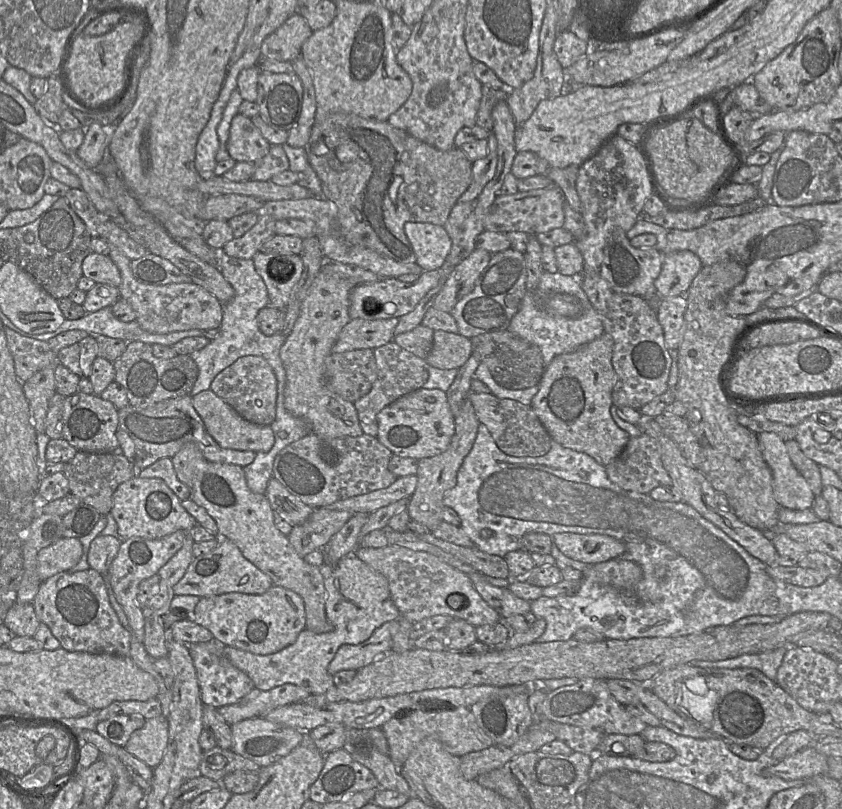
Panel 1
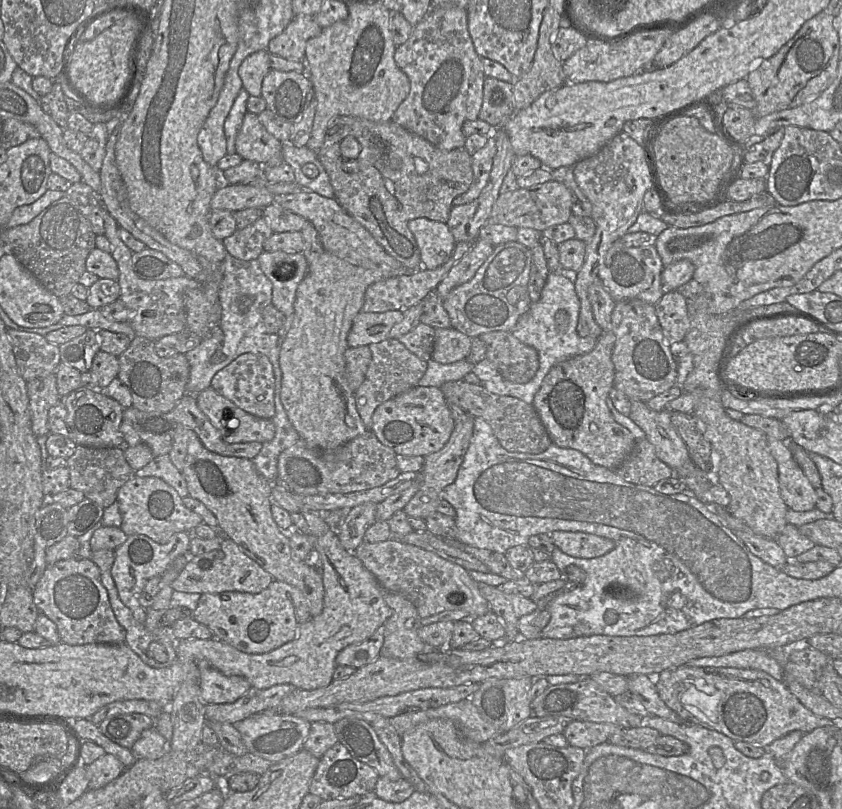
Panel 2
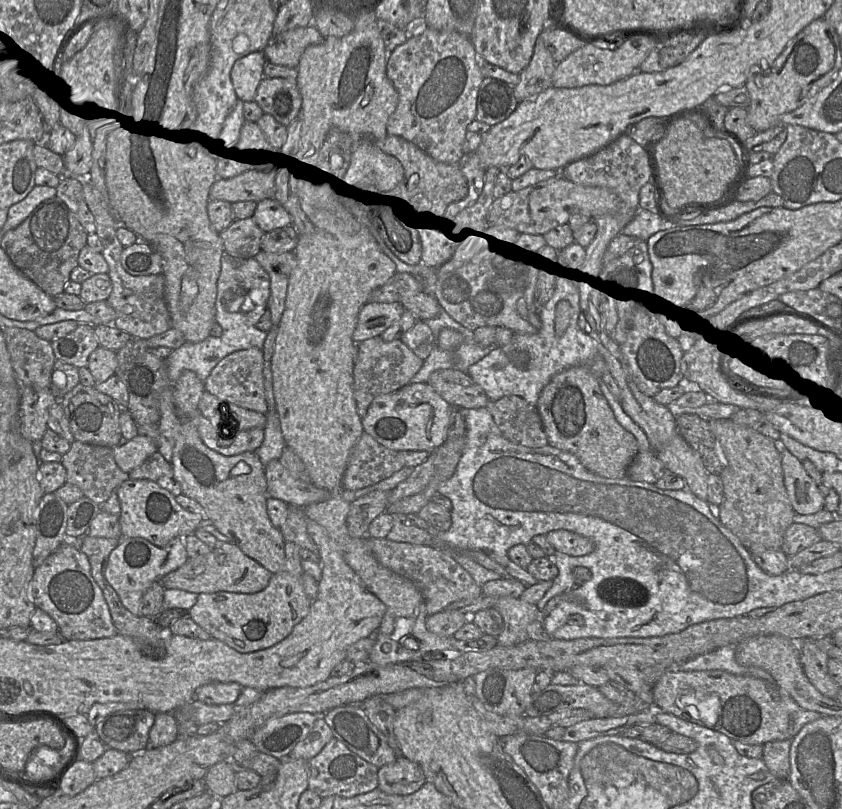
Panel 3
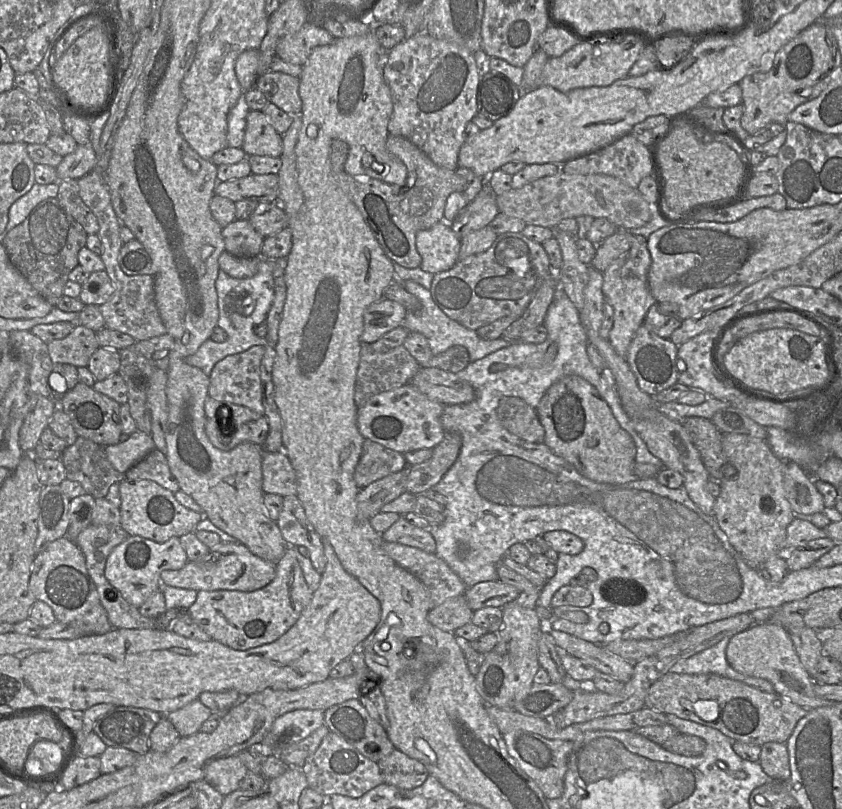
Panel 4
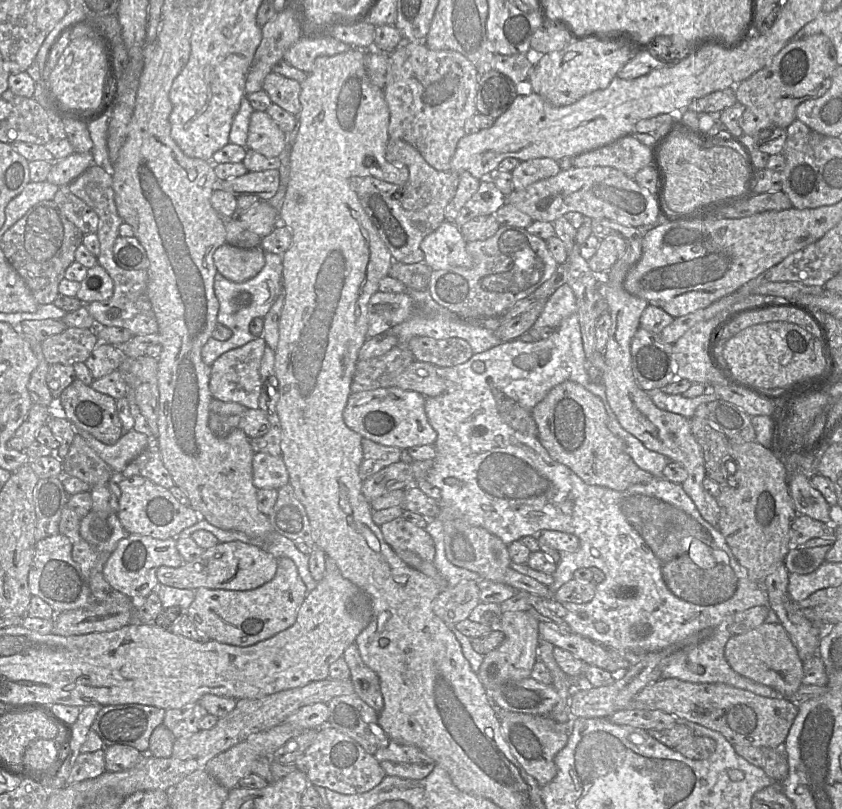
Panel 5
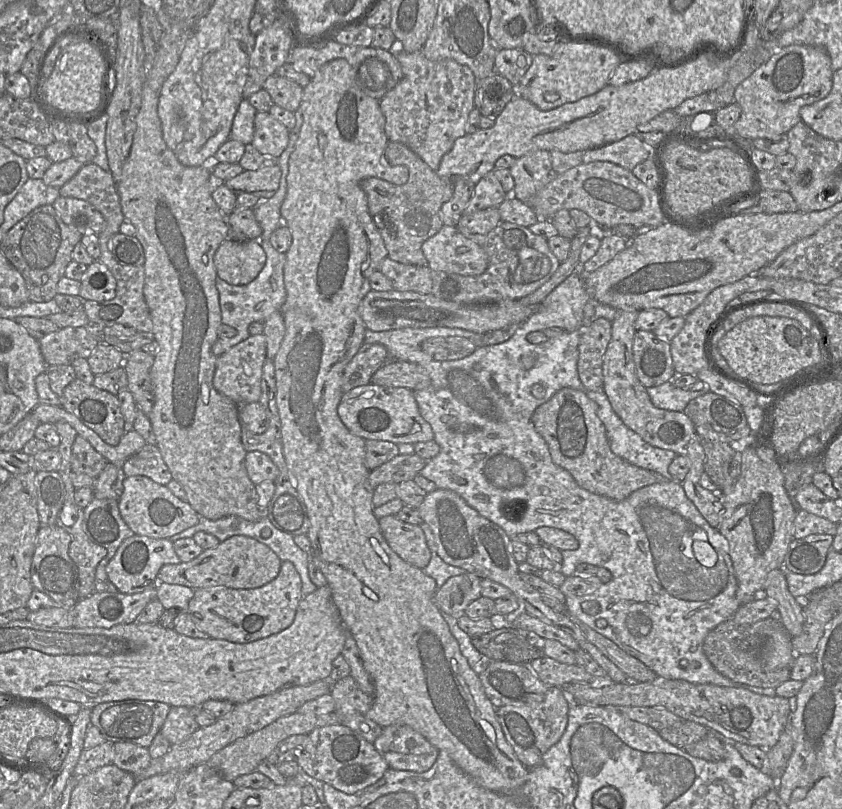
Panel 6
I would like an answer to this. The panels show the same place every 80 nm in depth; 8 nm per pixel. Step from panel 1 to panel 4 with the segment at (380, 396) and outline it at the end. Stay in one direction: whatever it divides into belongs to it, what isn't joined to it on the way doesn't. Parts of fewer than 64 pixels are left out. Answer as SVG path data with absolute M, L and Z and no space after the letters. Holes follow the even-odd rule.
M368 345L362 346L357 370L354 394L357 408L376 394L409 383L421 367L403 345L385 353L375 352Z

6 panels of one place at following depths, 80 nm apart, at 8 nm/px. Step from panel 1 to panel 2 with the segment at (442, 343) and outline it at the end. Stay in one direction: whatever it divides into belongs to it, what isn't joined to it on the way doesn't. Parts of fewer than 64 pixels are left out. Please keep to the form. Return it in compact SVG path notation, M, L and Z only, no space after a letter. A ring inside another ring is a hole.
M436 328L432 359L441 364L464 360L471 350L472 339L458 330Z

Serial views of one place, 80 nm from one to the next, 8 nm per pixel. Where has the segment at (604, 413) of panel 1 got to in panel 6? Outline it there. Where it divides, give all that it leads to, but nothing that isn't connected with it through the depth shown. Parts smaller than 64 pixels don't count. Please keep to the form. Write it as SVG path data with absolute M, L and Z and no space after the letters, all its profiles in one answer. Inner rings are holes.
M570 387L562 388L536 408L532 422L546 441L553 462L568 471L580 487L615 501L648 485L666 482L661 474L635 466L612 452L597 412L598 405L585 392Z

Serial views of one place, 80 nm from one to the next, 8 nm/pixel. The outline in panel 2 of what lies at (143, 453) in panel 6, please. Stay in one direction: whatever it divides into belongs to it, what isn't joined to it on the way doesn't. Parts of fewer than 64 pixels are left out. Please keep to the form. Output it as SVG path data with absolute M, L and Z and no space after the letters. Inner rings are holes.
M169 455L154 457L147 465L134 472L136 477L157 477L173 487L181 498L188 496L187 483L171 462Z

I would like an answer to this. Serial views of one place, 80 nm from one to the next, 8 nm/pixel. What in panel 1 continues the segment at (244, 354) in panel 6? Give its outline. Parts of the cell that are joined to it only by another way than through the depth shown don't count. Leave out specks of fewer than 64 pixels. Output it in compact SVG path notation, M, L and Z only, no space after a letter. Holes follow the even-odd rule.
M261 356L240 357L217 374L210 389L251 423L270 426L275 420L277 378L270 364Z

